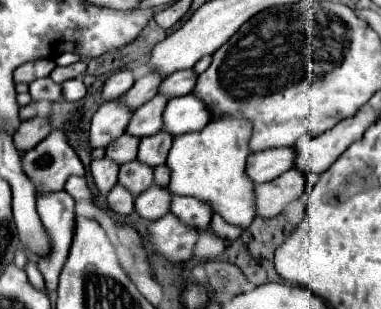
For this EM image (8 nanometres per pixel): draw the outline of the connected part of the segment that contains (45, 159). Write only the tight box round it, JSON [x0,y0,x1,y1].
[21,131,85,195]

